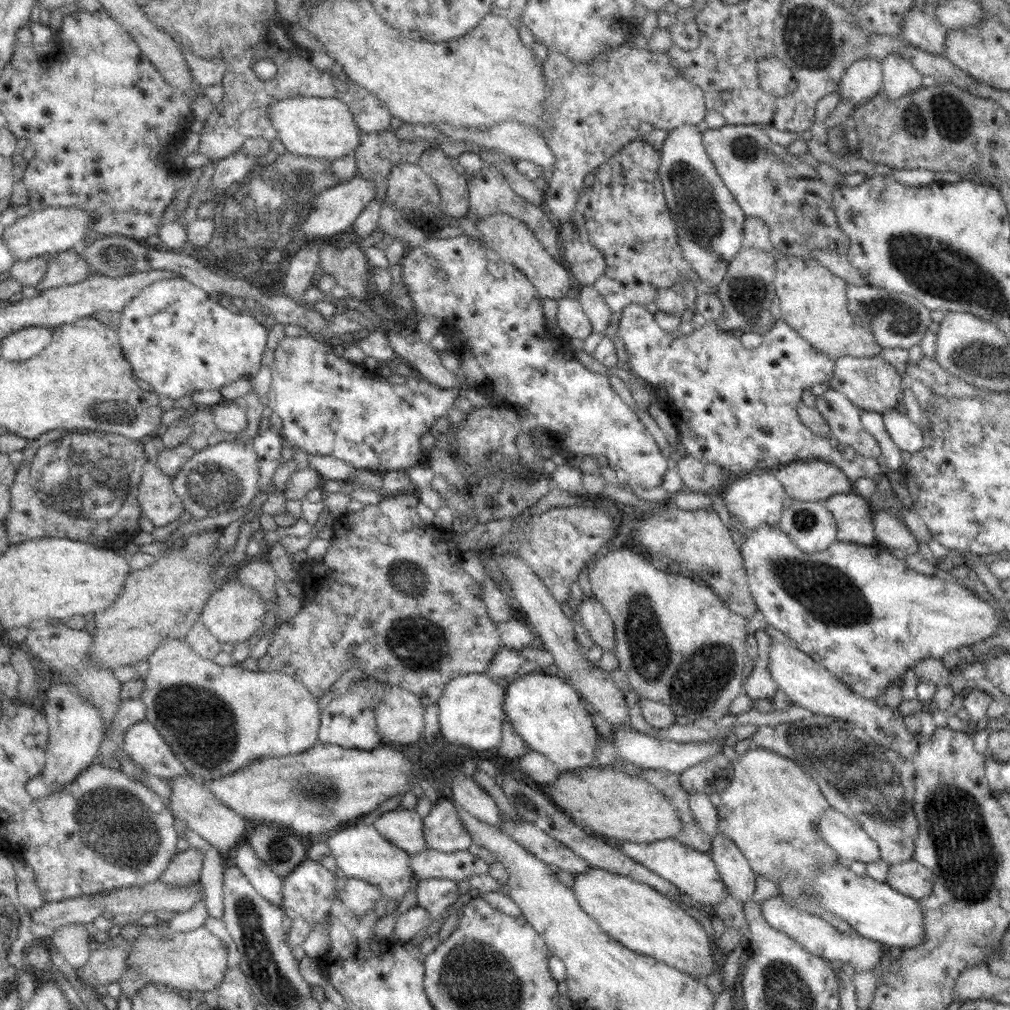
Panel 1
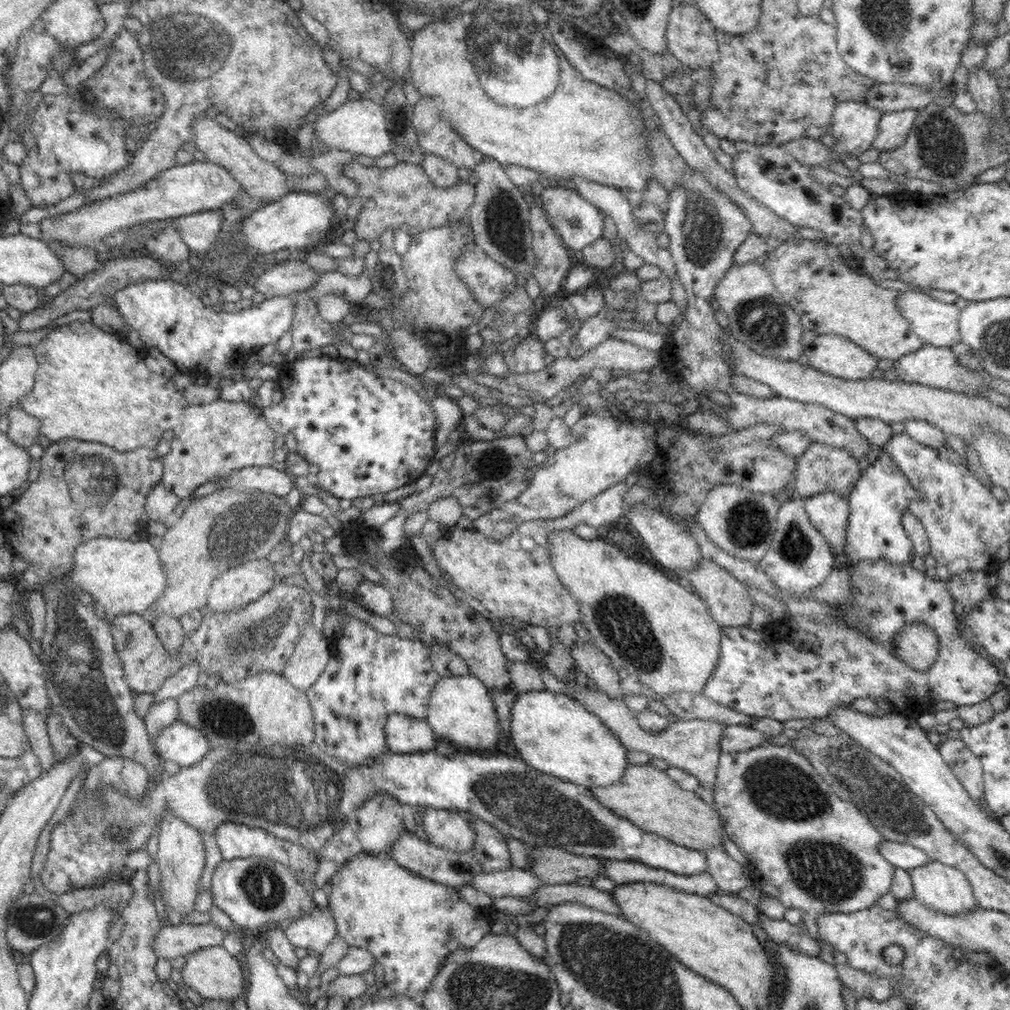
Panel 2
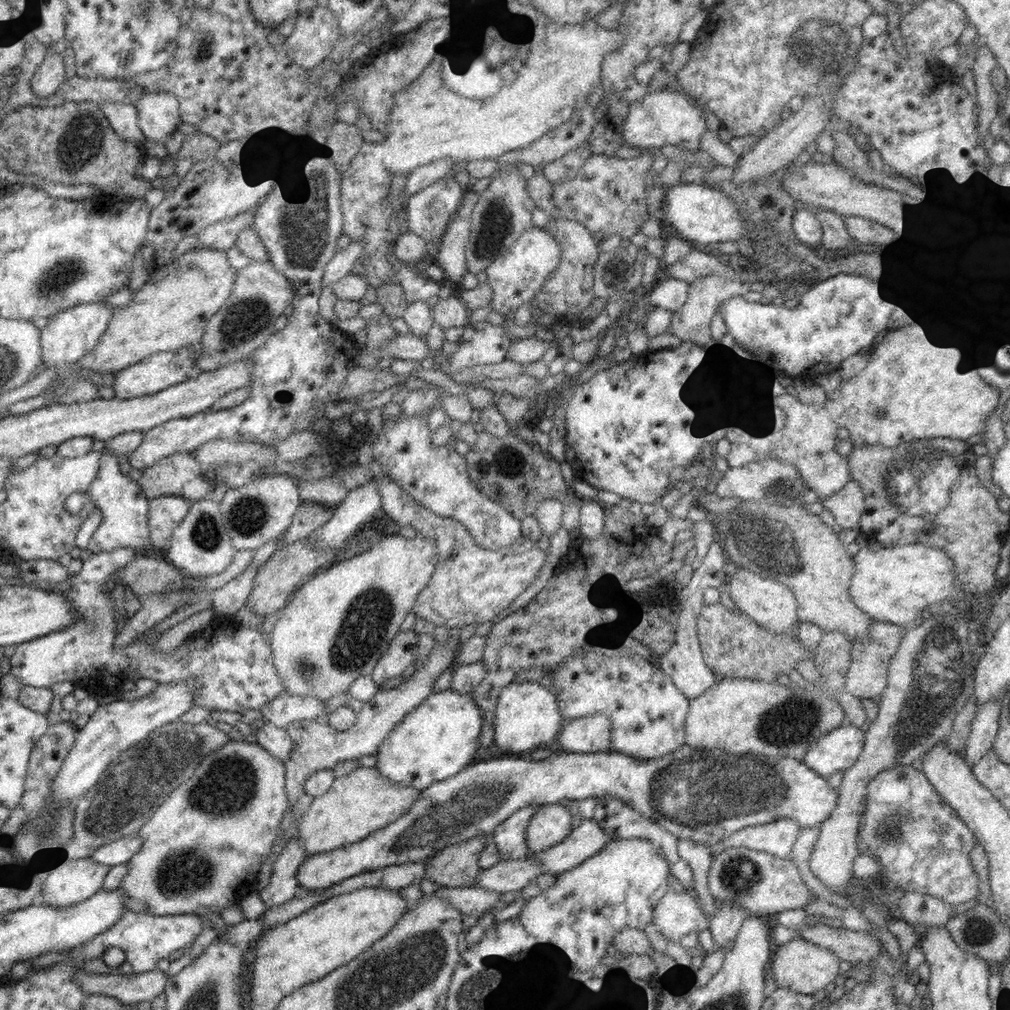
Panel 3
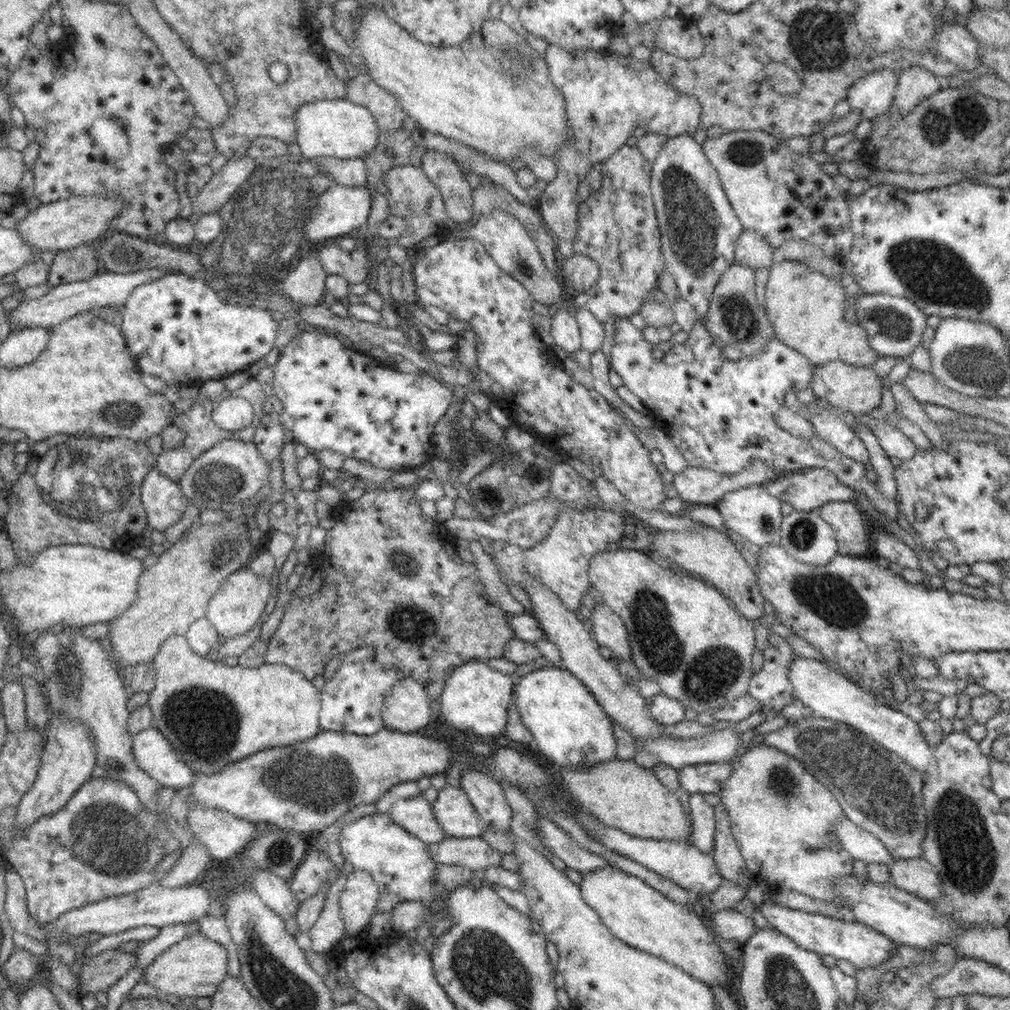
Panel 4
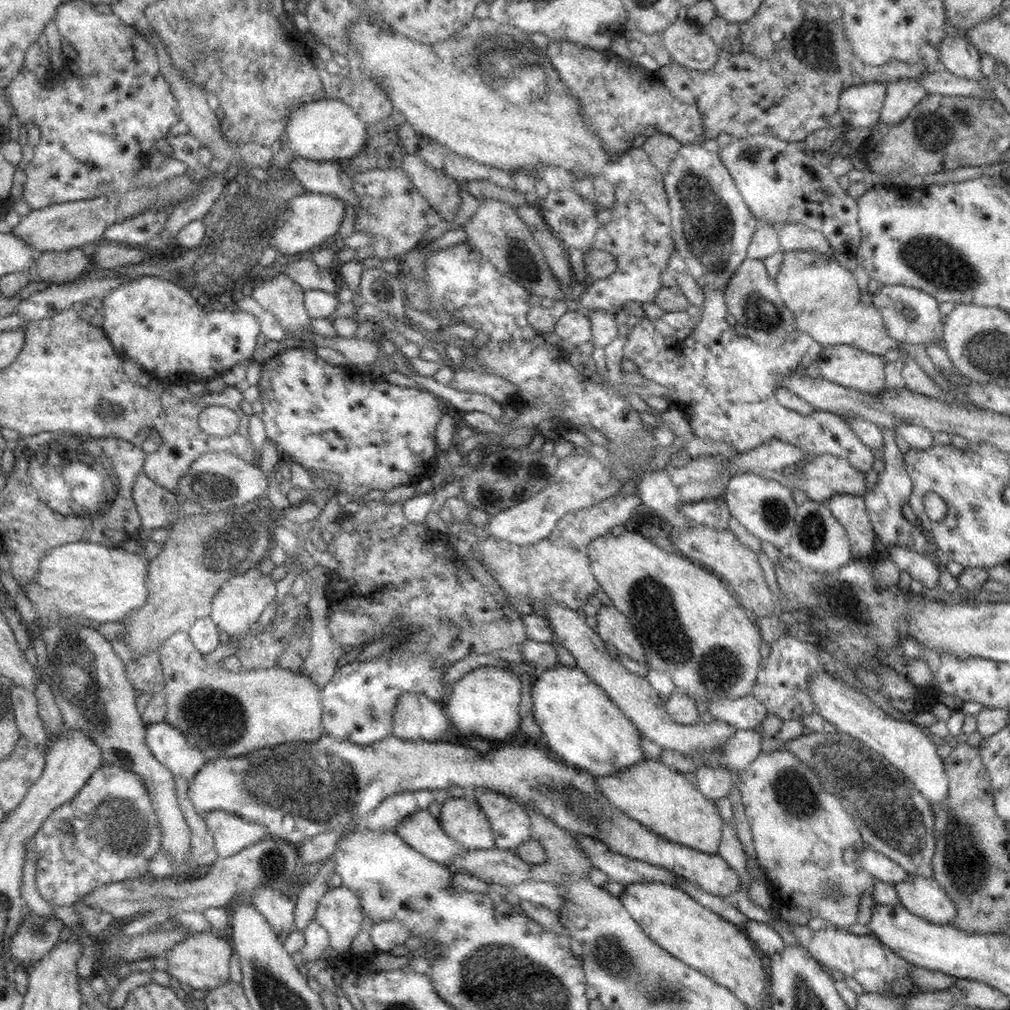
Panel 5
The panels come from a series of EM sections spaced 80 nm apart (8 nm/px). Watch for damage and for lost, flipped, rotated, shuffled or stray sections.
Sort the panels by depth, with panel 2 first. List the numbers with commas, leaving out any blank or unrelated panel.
2, 3, 5, 4, 1

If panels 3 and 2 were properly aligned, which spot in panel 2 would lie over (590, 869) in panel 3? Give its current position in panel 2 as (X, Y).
(403, 882)

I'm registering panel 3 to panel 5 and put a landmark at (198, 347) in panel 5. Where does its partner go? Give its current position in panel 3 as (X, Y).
(791, 345)

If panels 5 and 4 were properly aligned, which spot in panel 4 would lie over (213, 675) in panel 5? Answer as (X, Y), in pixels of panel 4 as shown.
(209, 675)

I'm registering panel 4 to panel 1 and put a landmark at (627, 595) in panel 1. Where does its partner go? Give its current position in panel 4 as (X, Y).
(636, 596)

